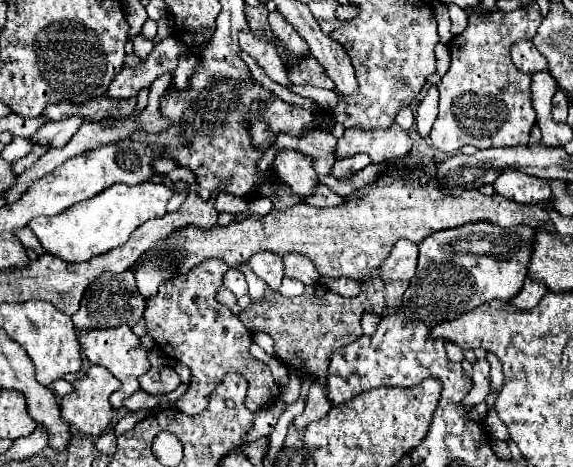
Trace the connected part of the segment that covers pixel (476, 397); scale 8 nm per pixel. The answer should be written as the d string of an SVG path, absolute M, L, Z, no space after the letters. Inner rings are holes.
M479 359L475 365L473 365L473 387L471 391L465 395L463 403L467 409L473 409L477 407L481 401L485 401L485 397L489 395L491 391L491 379L489 379L489 361L485 359Z

